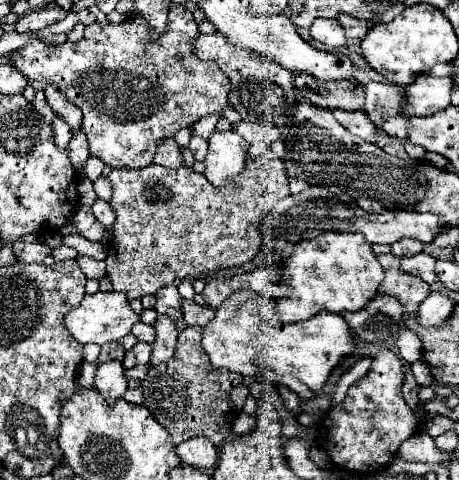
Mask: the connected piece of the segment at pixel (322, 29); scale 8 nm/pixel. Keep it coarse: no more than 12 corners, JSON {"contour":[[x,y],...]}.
{"contour":[[317,18],[309,34],[329,48],[345,44],[339,22]]}

